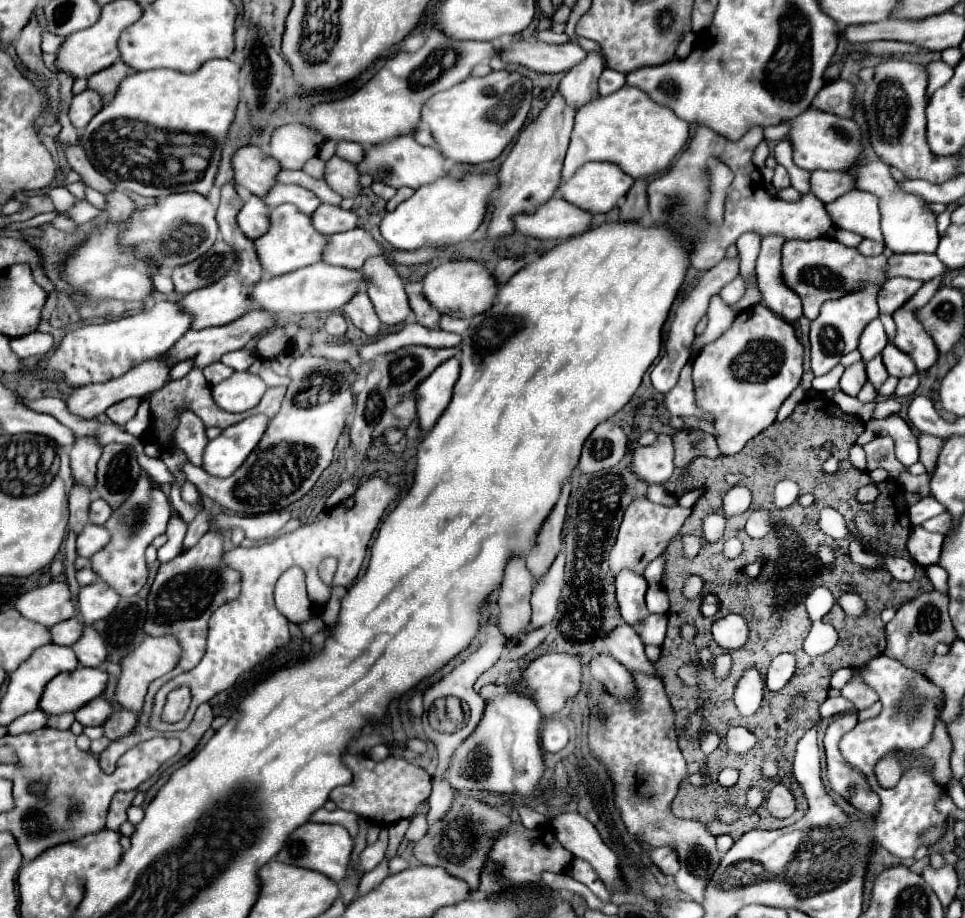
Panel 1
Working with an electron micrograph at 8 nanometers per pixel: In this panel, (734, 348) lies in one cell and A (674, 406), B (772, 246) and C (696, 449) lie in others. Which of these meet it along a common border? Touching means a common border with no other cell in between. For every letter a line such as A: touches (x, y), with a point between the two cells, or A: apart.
A: touches (693, 396)
B: touches (776, 313)
C: touches (718, 446)

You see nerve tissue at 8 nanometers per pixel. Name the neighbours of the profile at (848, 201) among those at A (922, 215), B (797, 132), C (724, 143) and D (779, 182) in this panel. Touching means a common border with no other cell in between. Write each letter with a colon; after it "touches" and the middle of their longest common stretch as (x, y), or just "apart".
A: touches (879, 209)
B: apart
C: touches (829, 215)
D: apart

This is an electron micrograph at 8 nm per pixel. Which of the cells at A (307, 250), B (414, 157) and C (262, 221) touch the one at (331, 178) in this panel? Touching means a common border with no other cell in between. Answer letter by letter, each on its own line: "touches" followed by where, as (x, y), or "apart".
A: apart
B: touches (357, 169)
C: apart

